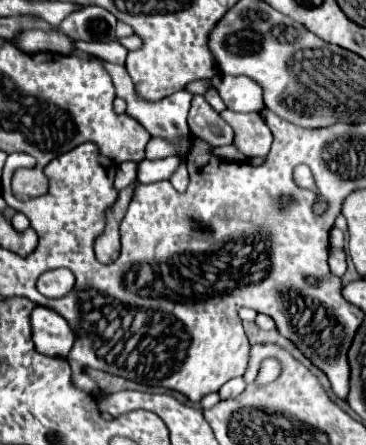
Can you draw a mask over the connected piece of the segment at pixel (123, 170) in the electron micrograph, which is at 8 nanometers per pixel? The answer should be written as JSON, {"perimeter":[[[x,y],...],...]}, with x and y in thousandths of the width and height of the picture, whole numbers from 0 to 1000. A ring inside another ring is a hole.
{"perimeter":[[[333,366],[333,371],[322,371],[311,420],[328,429],[328,425],[350,420],[355,411],[366,411],[372,407],[372,380],[377,380],[377,366]]]}

